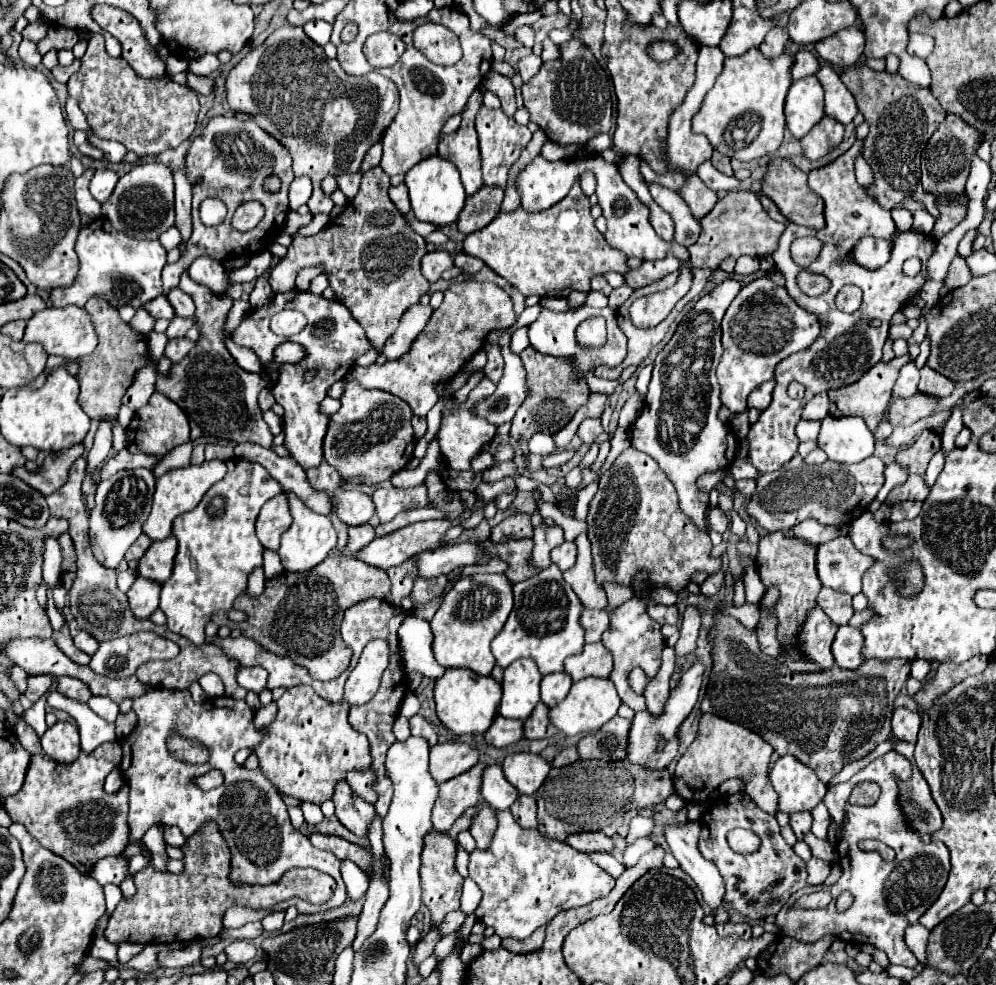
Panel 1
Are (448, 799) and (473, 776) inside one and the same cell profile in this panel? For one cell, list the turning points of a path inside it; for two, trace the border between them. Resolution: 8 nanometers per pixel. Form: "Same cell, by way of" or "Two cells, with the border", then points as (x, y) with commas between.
Same cell, by way of (448, 797)

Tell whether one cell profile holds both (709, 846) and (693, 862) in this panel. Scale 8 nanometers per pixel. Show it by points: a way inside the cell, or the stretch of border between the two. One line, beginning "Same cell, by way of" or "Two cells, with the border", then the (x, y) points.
Two cells, with the border (698, 822), (701, 826), (700, 835), (697, 837), (698, 850), (706, 860), (716, 865), (724, 879), (725, 887)

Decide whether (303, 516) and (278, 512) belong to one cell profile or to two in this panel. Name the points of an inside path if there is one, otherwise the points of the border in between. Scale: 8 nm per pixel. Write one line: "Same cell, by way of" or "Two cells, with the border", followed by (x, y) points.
Two cells, with the border (277, 551), (280, 549), (281, 537), (284, 535), (284, 532), (290, 529), (293, 522), (285, 493)

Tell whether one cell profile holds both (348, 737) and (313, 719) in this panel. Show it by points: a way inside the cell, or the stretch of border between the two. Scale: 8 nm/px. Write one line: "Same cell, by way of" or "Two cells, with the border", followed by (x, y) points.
Same cell, by way of (327, 731)

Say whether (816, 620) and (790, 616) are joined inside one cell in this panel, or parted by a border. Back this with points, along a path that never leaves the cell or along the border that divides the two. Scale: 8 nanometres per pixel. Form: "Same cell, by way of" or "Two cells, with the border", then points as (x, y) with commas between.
Two cells, with the border (817, 605), (806, 614), (797, 635), (797, 649), (810, 662), (813, 662), (817, 669)

